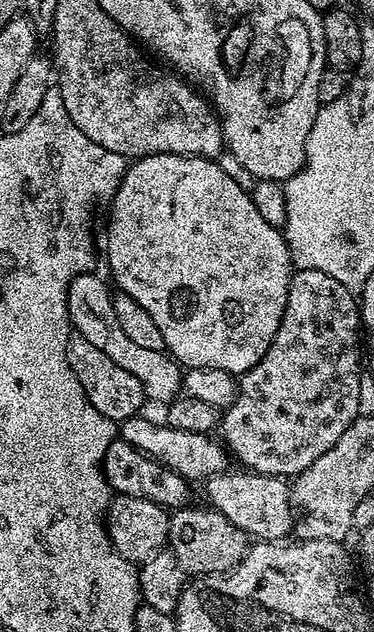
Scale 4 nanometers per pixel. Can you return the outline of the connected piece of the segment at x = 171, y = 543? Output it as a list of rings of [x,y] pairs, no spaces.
[[[189,505],[173,510],[168,524],[168,547],[178,557],[185,576],[222,575],[232,571],[248,556],[250,536],[224,514],[207,506]]]

